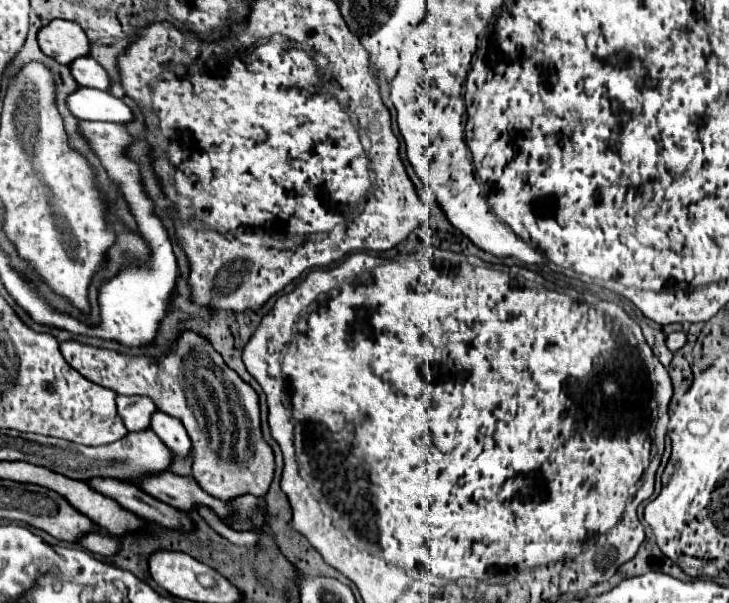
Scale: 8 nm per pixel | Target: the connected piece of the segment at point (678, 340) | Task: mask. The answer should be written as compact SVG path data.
M674 331L674 333L668 333L666 335L666 347L670 351L680 349L684 345L684 341L686 341L686 333L682 333L682 331Z

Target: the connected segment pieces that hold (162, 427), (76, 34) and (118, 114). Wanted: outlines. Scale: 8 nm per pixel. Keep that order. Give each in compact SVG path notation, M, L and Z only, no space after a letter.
M158 409L158 411L152 415L150 427L152 427L152 431L164 441L164 445L166 445L172 453L176 453L176 455L180 455L180 457L186 457L186 455L188 455L192 443L190 443L190 437L188 437L184 425L182 425L176 417L172 417L172 415L168 415L168 413L162 413L162 411Z
M54 19L40 27L38 43L44 55L62 65L70 65L76 57L88 55L88 37L78 23Z
M78 87L76 91L72 91L66 99L66 105L76 119L110 123L132 121L132 111L128 105L124 105L118 97L110 95L108 91L92 87Z

